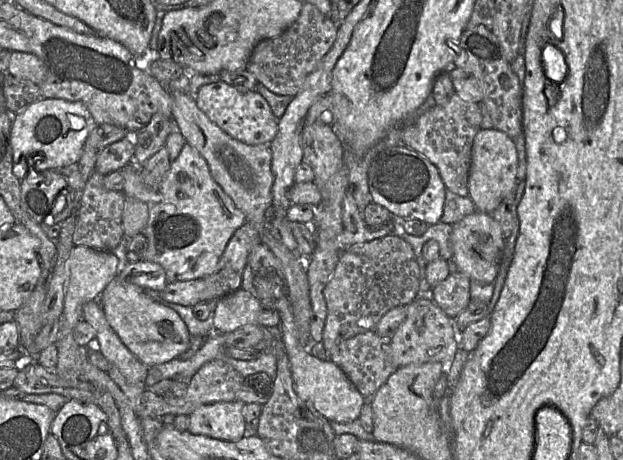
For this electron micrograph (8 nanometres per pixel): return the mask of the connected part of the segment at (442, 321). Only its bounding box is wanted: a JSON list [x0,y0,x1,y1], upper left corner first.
[389,294,459,367]

